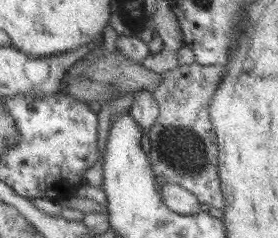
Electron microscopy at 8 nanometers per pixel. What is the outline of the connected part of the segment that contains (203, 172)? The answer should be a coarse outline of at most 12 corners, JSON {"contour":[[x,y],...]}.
{"contour":[[224,67],[162,72],[157,175],[223,210],[209,105]]}

